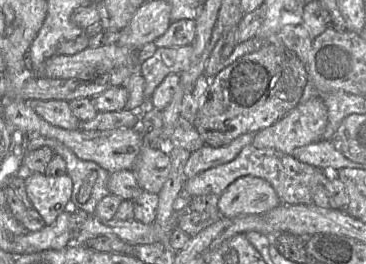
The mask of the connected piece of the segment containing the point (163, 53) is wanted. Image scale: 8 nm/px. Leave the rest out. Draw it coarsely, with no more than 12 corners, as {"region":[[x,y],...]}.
{"region":[[193,45],[152,50],[139,65],[144,95],[190,64]]}

